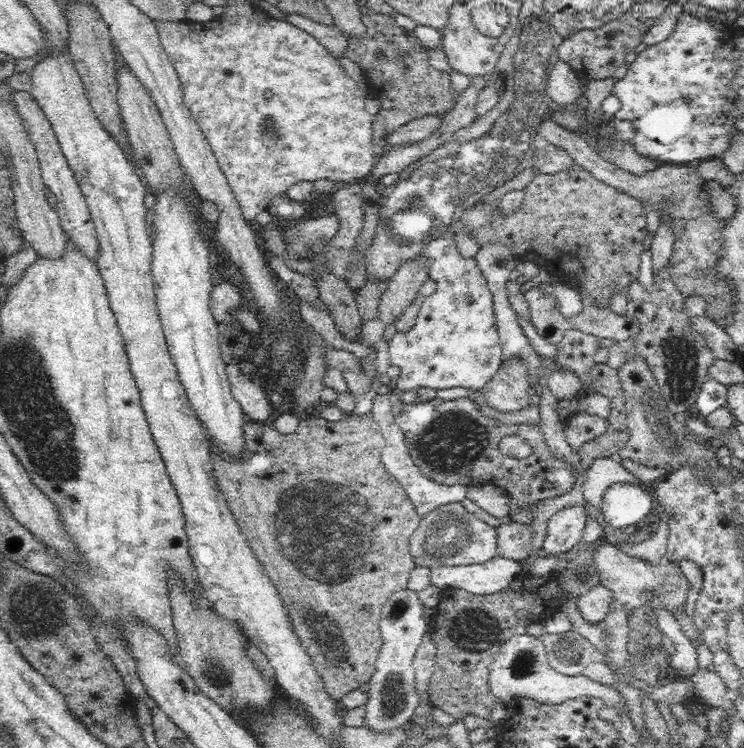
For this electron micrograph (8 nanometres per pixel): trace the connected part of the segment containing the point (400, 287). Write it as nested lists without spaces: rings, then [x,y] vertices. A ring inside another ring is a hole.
[[[418,255],[402,262],[388,279],[388,288],[382,293],[377,318],[386,327],[395,324],[406,312],[406,308],[413,304],[420,287],[428,279],[430,275],[426,255]]]

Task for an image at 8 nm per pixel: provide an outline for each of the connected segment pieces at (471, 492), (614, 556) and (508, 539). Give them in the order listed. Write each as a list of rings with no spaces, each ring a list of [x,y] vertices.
[[[494,484],[466,487],[466,498],[474,501],[480,508],[486,509],[492,516],[501,518],[509,515],[510,493],[497,489]]]
[[[604,541],[594,548],[594,563],[598,567],[601,584],[612,591],[614,607],[622,608],[627,616],[642,605],[649,605],[652,609],[664,608],[674,615],[686,604],[691,585],[679,564],[663,561],[654,565]]]
[[[510,521],[496,527],[496,547],[498,556],[521,562],[531,556],[534,529],[530,525]]]

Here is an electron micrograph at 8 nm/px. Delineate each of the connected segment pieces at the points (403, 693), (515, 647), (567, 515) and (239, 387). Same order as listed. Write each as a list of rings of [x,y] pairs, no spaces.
[[[407,589],[395,592],[383,604],[379,622],[383,645],[375,662],[376,670],[367,682],[369,690],[363,722],[366,728],[376,732],[390,732],[392,728],[407,724],[418,708],[420,699],[415,687],[413,658],[428,628],[423,617],[423,608],[416,592]]]
[[[527,633],[511,636],[503,643],[489,666],[489,691],[496,702],[507,703],[515,696],[531,698],[544,704],[562,704],[582,695],[591,694],[600,698],[604,704],[614,707],[618,712],[628,714],[620,691],[613,686],[606,686],[590,680],[586,675],[565,675],[556,672],[547,659],[545,645],[541,637],[534,637]]]
[[[570,505],[557,511],[546,524],[546,538],[542,544],[542,549],[552,555],[572,550],[580,540],[584,526],[592,511],[590,506]]]
[[[236,364],[226,366],[232,396],[241,404],[249,420],[265,421],[270,414],[270,399],[264,388],[242,373]]]

